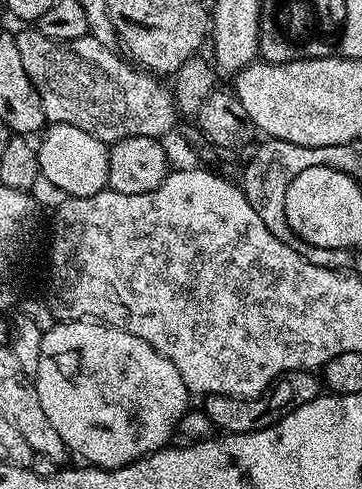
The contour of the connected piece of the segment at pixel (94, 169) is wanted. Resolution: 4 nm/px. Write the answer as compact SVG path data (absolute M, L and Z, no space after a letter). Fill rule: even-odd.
M68 123L47 124L40 140L36 145L39 174L51 183L56 183L56 187L61 187L67 197L91 197L107 188L110 162L107 142L96 139L96 135L88 135L88 131L80 131L80 127L72 127Z

